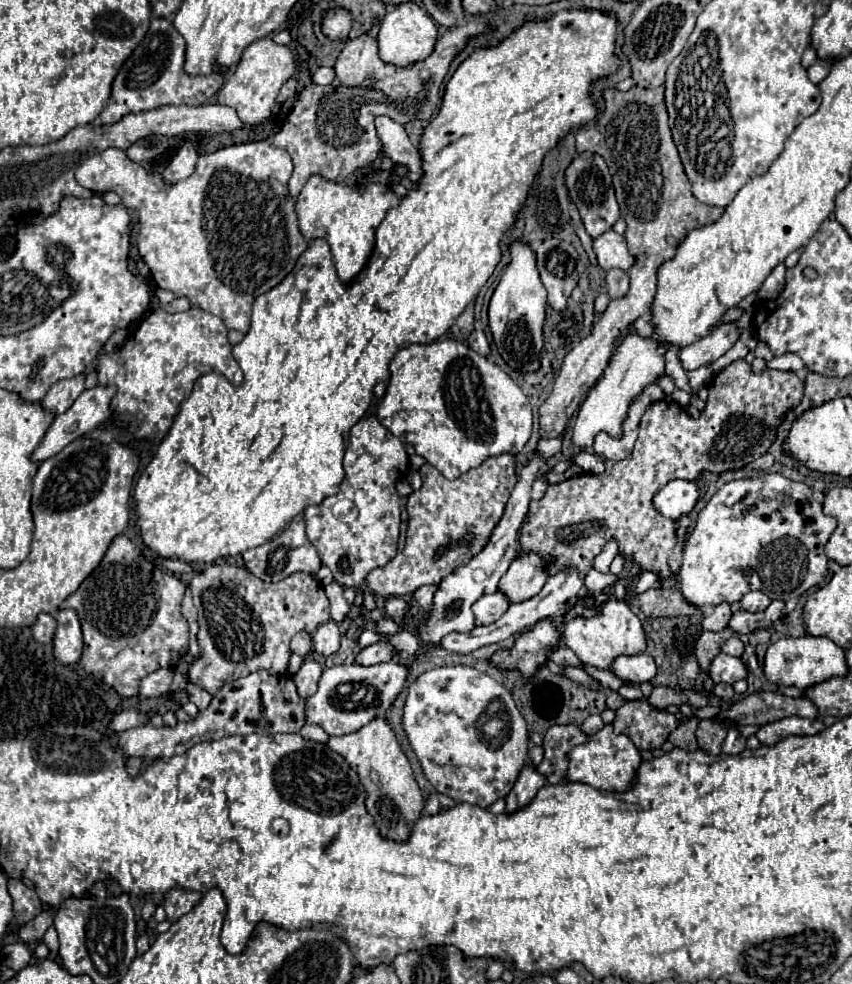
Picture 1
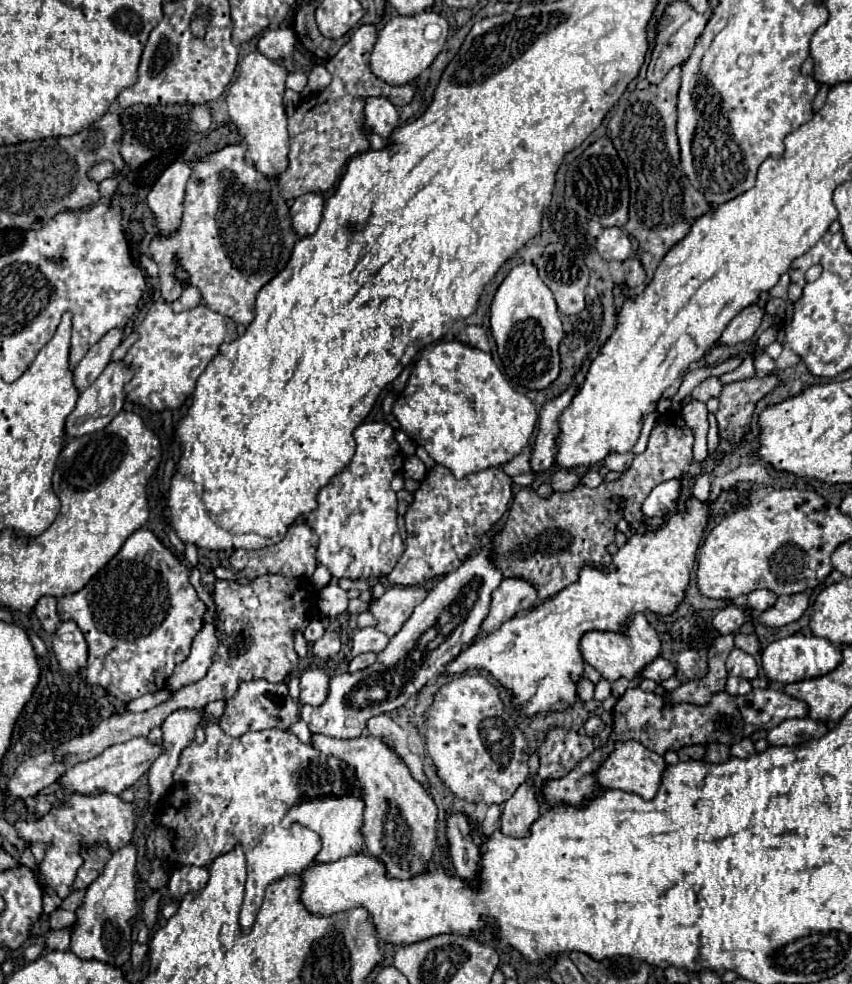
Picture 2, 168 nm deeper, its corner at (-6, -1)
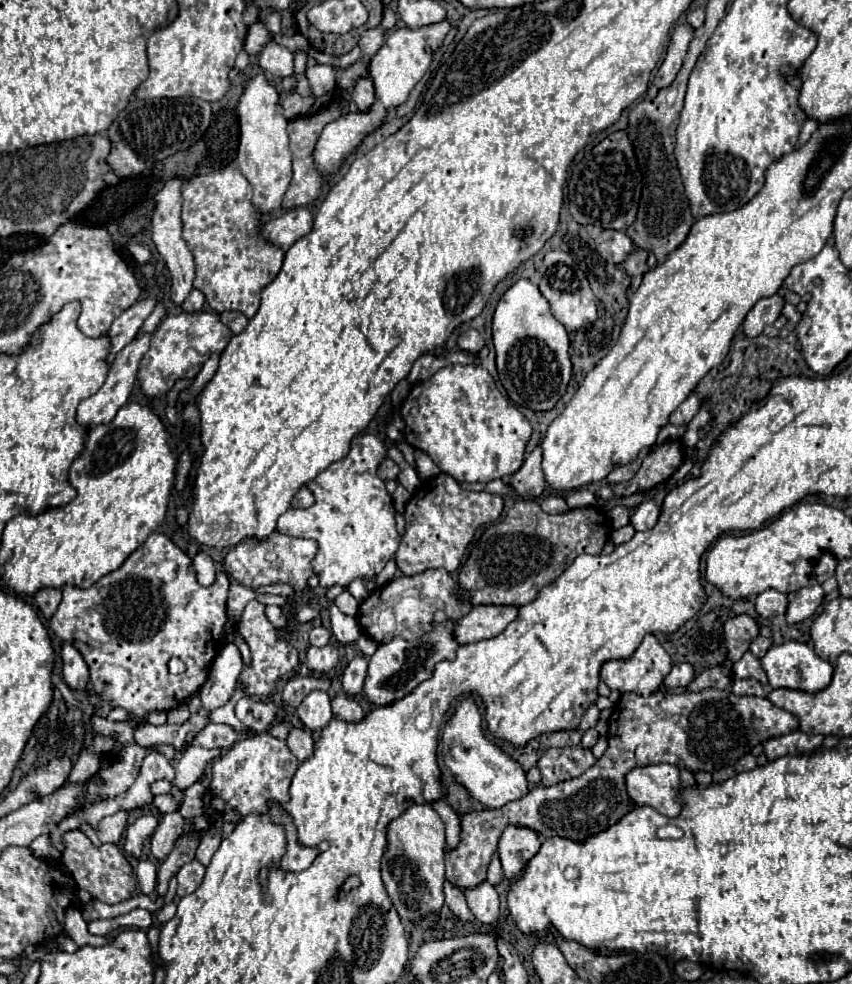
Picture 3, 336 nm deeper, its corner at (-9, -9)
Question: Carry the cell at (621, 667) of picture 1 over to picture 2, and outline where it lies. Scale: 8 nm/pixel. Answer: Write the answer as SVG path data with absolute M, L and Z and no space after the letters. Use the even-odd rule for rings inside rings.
M657 656L651 664L647 664L647 666L639 672L641 678L649 678L649 680L655 680L655 682L667 680L667 678L671 678L673 674L675 674L675 668L671 666L671 662L667 662L667 660L661 658L661 656Z

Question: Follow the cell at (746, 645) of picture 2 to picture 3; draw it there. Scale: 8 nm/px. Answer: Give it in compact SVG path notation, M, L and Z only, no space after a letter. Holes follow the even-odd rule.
M758 636L758 638L754 638L754 642L750 644L750 652L752 652L756 658L762 658L762 656L768 652L770 646L772 646L772 638Z

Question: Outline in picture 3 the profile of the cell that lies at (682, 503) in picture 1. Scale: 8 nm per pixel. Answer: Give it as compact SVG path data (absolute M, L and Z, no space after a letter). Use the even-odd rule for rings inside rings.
M644 500L638 504L638 508L634 508L632 516L630 516L630 524L634 526L634 530L650 530L654 526L654 522L658 520L658 506L654 500Z

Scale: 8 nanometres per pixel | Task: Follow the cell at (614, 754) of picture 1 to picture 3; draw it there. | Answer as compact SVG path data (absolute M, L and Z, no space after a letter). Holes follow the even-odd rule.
M656 764L634 768L626 776L626 788L636 804L650 806L670 818L678 816L682 810L682 784L678 766Z

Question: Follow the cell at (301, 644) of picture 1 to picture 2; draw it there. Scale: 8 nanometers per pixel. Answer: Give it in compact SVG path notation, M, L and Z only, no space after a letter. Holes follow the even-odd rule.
M315 618L315 620L311 620L309 622L309 626L303 630L303 636L305 636L305 640L309 642L309 644L313 644L315 640L319 640L321 636L323 636L323 632L325 632L325 628L327 628L327 618Z

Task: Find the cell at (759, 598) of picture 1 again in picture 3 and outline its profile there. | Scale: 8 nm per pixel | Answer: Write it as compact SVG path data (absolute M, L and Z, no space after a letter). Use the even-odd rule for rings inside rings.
M764 590L756 598L756 612L762 618L772 618L776 614L784 614L788 608L788 596L778 590Z

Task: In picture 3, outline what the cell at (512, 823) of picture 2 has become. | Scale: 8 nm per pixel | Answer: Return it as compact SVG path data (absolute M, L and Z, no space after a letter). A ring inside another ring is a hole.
M508 826L498 842L498 856L502 862L502 872L506 880L516 880L522 876L528 860L540 850L538 834L530 828Z

